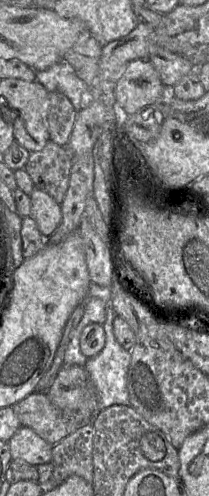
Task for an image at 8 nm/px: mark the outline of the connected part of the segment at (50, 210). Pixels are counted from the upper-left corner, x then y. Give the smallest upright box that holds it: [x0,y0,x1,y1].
[30,188,61,238]

